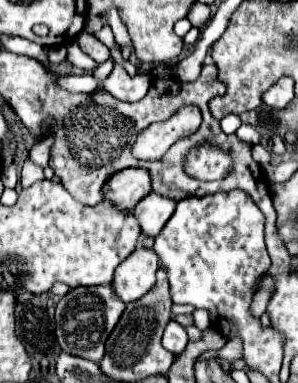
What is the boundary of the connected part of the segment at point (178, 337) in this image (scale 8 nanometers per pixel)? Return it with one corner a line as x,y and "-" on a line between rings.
169,322
167,328
165,328
165,334
163,334
163,348
167,348
169,352
173,352
175,356
181,354
187,346
187,332
181,324
177,322

